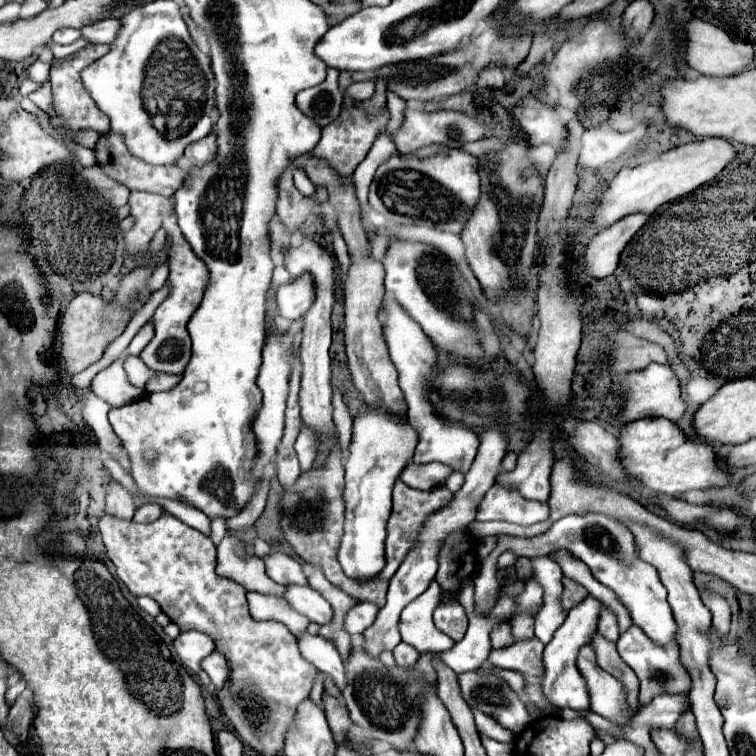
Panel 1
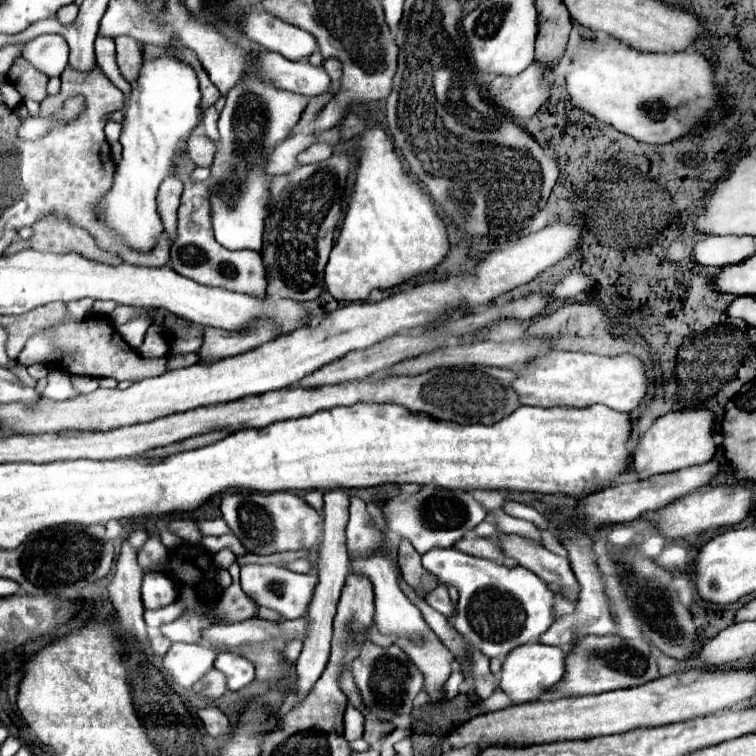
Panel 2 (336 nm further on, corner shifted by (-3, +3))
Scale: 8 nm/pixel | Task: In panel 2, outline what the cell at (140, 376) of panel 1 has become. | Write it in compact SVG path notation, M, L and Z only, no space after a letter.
M74 375L74 377L72 377L72 387L74 387L78 393L90 393L90 391L96 391L96 389L98 389L98 379Z

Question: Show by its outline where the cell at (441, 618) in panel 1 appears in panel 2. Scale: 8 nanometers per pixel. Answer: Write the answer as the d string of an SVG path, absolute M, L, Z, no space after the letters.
M438 585L430 595L426 595L426 603L432 605L436 611L440 611L444 617L454 617L456 615L456 607L446 591L446 585Z

